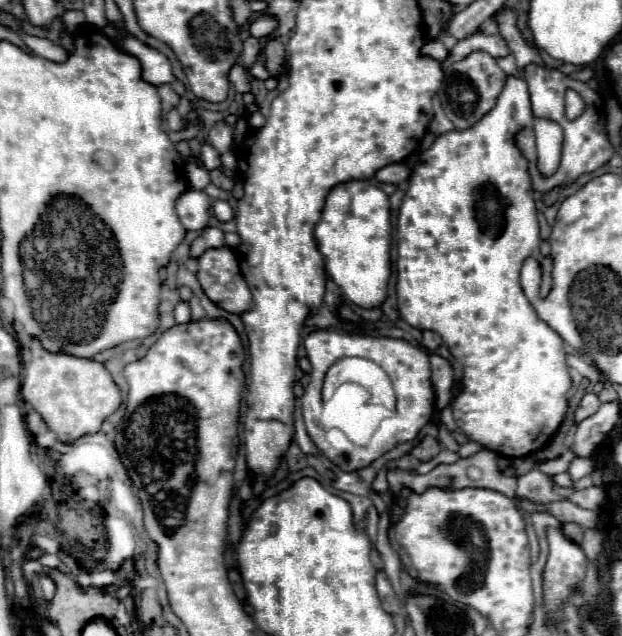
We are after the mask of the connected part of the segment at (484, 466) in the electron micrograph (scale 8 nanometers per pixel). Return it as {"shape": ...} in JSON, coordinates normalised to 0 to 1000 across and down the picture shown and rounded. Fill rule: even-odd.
{"shape":[[[770,708],[767,714],[754,717],[754,720],[738,720],[732,730],[709,730],[709,733],[699,733],[690,745],[664,745],[664,742],[654,742],[654,739],[641,739],[641,736],[632,736],[632,739],[622,739],[622,758],[629,764],[629,774],[645,774],[648,764],[667,770],[667,774],[683,774],[686,767],[712,767],[712,770],[735,770],[735,767],[786,767],[786,770],[799,770],[818,783],[828,780],[828,764],[831,764],[831,748],[812,748],[809,742],[802,742],[799,736],[799,714],[789,711],[789,708]]]}

